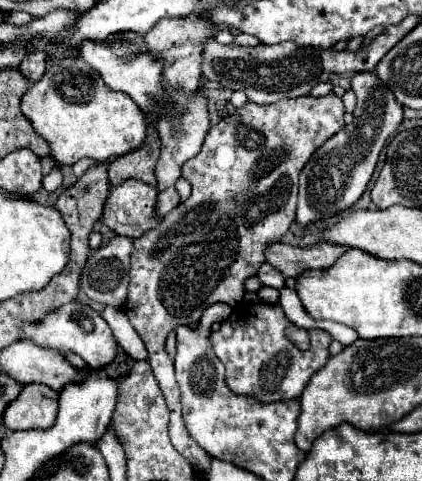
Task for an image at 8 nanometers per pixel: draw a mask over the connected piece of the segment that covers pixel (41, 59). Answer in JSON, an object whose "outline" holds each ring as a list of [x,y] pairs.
{"outline":[[[33,53],[29,57],[25,57],[23,65],[19,67],[19,71],[29,79],[29,81],[39,81],[45,73],[45,67],[47,67],[47,55],[45,53]]]}

